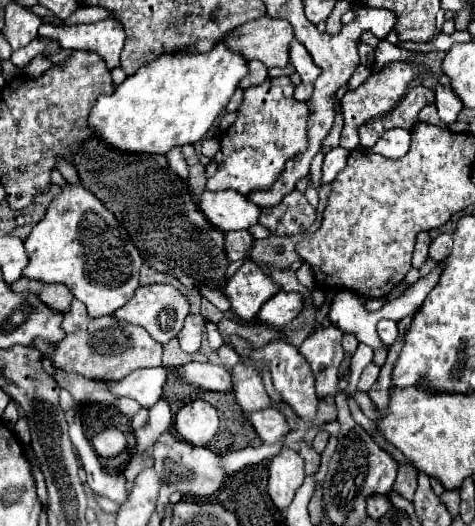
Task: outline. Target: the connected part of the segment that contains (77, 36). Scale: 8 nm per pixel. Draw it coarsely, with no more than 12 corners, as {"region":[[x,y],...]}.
{"region":[[114,18],[70,28],[42,24],[38,38],[96,52],[120,66],[122,24]]}

